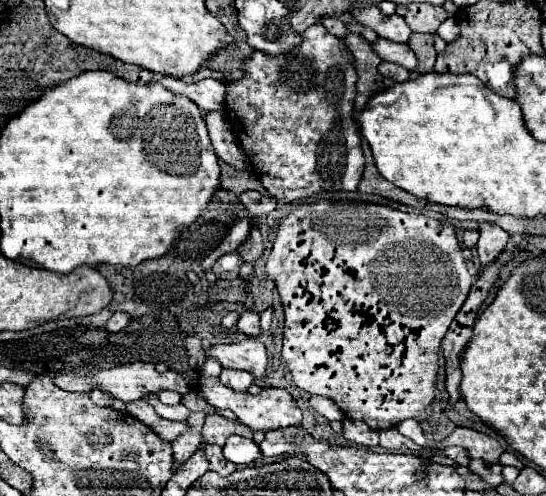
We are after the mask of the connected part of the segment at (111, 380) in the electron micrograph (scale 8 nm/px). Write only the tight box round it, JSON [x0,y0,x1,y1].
[55,363,189,403]

